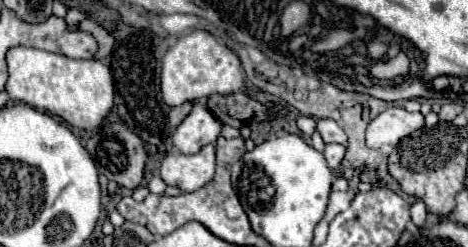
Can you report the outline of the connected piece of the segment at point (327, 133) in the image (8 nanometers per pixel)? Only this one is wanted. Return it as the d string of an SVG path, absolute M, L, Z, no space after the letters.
M333 119L317 121L317 131L321 133L325 143L341 143L341 145L347 147L347 135L345 135L345 131Z

